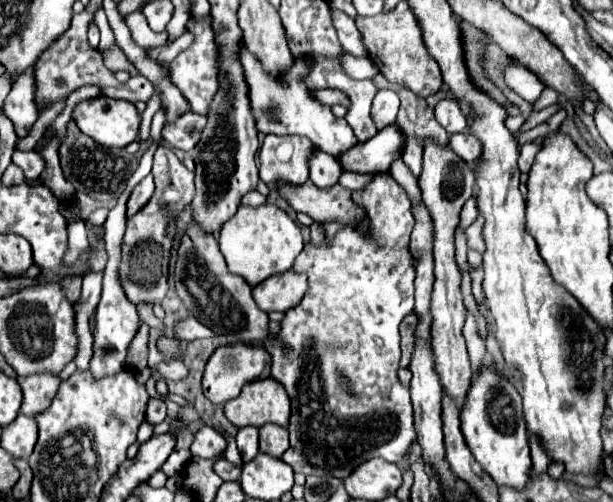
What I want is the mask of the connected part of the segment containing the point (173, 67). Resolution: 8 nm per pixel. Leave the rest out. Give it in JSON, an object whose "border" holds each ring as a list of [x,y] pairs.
{"border":[[[206,16],[202,20],[190,18],[186,24],[186,30],[190,34],[194,34],[194,42],[170,62],[168,78],[182,92],[182,96],[188,100],[190,110],[206,116],[210,110],[214,92],[218,92],[218,74],[220,74],[220,52],[218,52],[214,30],[212,30],[212,16]]]}

